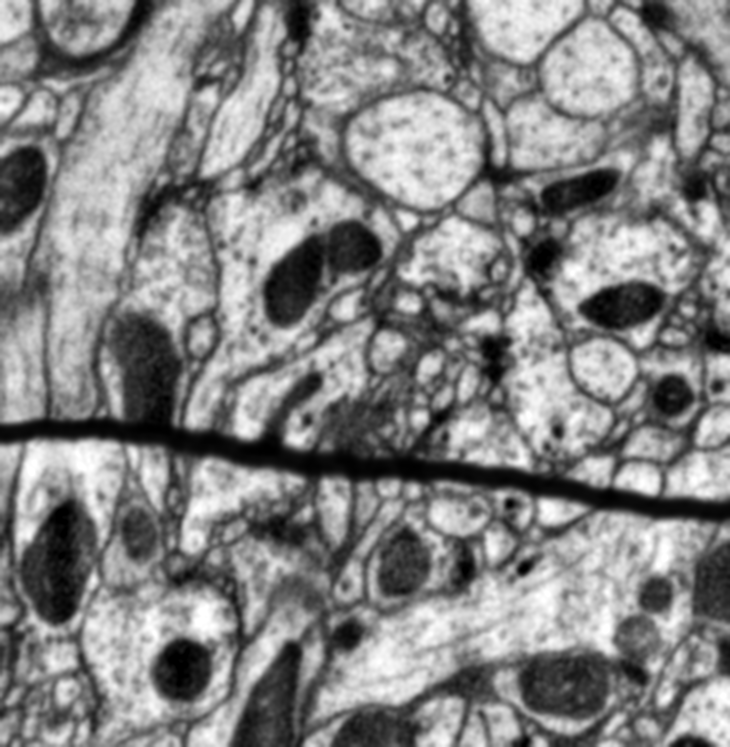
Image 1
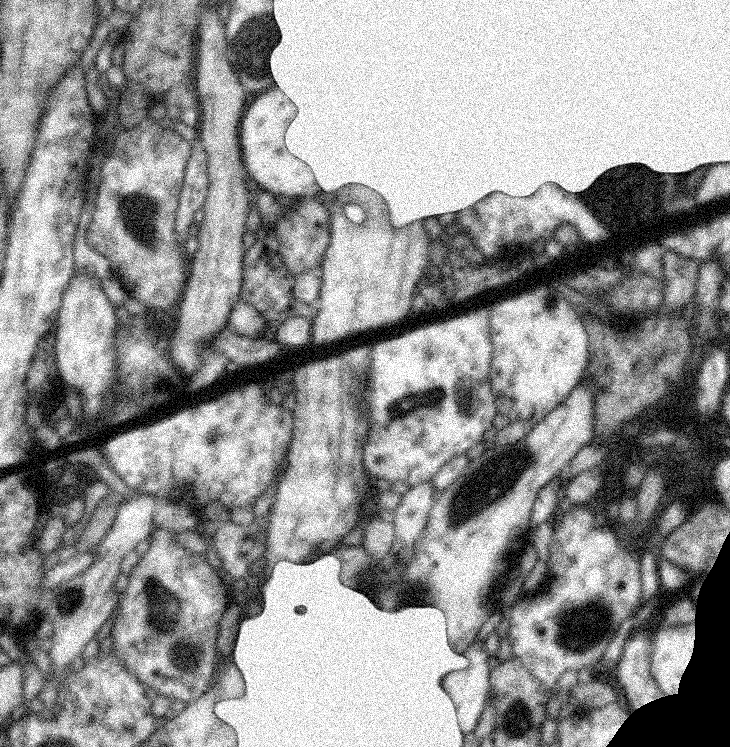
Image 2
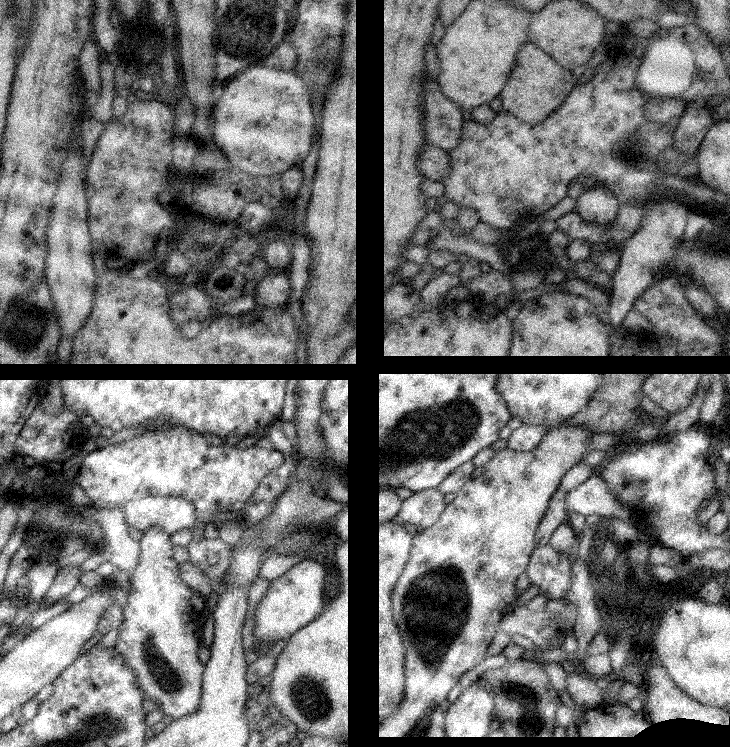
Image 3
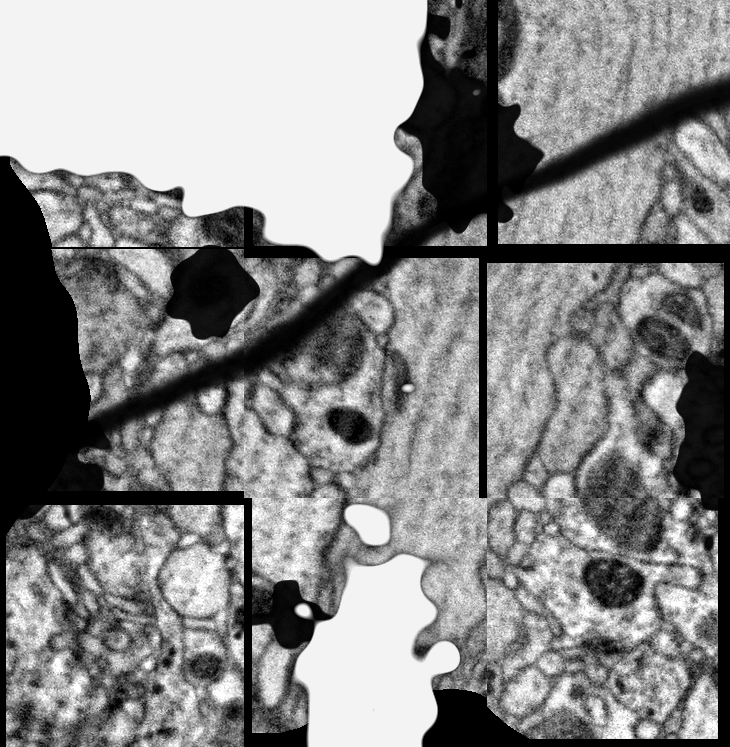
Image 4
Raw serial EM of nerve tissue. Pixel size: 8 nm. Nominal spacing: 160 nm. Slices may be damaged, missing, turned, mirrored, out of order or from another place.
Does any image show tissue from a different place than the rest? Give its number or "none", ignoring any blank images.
4

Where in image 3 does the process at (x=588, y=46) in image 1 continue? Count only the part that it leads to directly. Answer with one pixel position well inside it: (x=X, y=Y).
(x=569, y=30)

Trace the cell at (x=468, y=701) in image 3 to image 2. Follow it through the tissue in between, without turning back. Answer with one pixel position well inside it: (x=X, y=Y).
(x=466, y=685)

